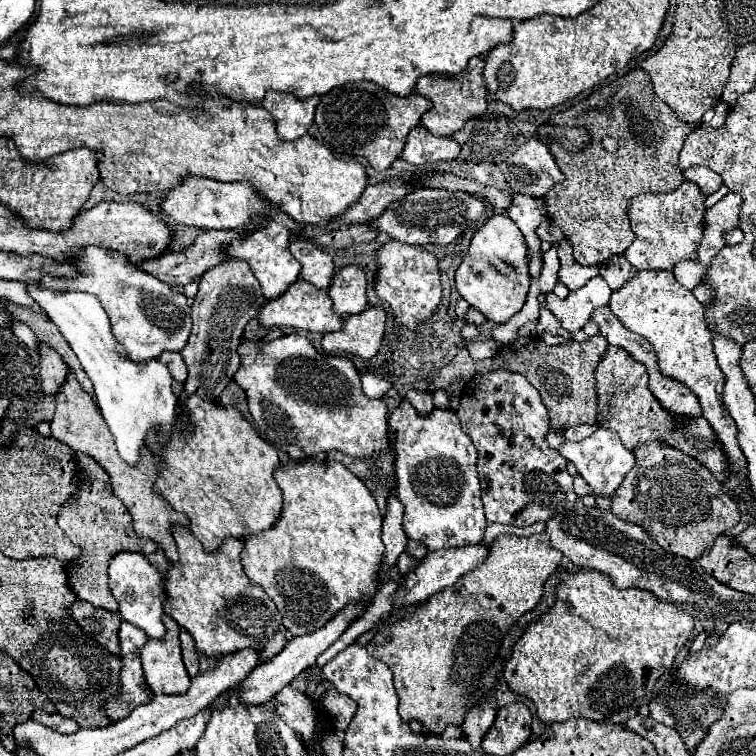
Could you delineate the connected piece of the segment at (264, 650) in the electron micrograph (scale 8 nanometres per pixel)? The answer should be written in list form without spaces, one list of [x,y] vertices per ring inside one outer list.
[[[172,528],[176,546],[178,546],[178,554],[180,560],[178,564],[168,568],[166,574],[166,588],[168,588],[168,602],[164,606],[166,614],[172,616],[182,628],[186,628],[194,642],[196,642],[196,650],[204,656],[210,658],[218,658],[218,656],[226,656],[232,652],[240,652],[248,646],[256,648],[260,652],[262,662],[272,660],[278,652],[282,652],[282,648],[286,646],[286,628],[280,620],[280,612],[276,610],[274,602],[264,594],[262,588],[252,586],[248,576],[244,574],[244,566],[242,566],[242,550],[244,550],[244,542],[236,540],[236,538],[228,538],[218,554],[206,554],[200,540],[192,536],[192,532],[188,528]]]

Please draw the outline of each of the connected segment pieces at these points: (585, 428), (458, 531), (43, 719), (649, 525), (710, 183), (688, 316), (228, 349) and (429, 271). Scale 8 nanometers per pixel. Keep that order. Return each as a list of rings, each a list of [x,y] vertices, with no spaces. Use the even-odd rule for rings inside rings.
[[[580,424],[580,426],[572,426],[572,428],[564,430],[564,436],[566,436],[568,442],[578,442],[578,440],[584,440],[586,436],[590,436],[590,434],[596,432],[596,430],[598,430],[596,424],[592,424],[592,426],[588,426],[588,424]]]
[[[406,400],[388,418],[390,430],[394,434],[396,450],[396,480],[398,480],[398,498],[404,504],[404,532],[408,538],[424,542],[430,552],[440,548],[454,548],[464,544],[476,544],[482,540],[488,526],[484,518],[484,508],[480,500],[480,480],[476,472],[478,452],[472,440],[464,434],[460,420],[454,410],[434,408],[430,414],[422,416]]]
[[[36,710],[30,718],[44,724],[44,726],[48,726],[48,728],[52,728],[52,730],[56,730],[56,732],[60,732],[60,734],[72,734],[72,732],[76,732],[76,728],[80,728],[74,720],[68,720],[68,718],[60,716],[58,712],[48,714],[44,710]]]
[[[660,442],[634,448],[636,464],[612,498],[612,514],[642,526],[666,552],[696,560],[714,540],[740,522],[738,504],[722,492],[720,482],[698,460]]]
[[[692,166],[692,168],[684,170],[684,178],[690,180],[690,182],[694,182],[694,184],[698,184],[700,190],[706,196],[712,194],[712,192],[716,192],[722,186],[720,176],[716,172],[712,172],[710,168],[706,168],[706,166]]]
[[[640,270],[636,272],[636,276],[626,280],[622,288],[612,292],[610,308],[628,330],[632,330],[634,334],[640,334],[650,342],[652,350],[656,352],[658,368],[662,376],[672,378],[680,384],[686,384],[696,394],[702,406],[704,418],[710,422],[720,442],[724,444],[724,450],[732,462],[730,466],[732,474],[734,476],[746,474],[746,460],[736,442],[738,430],[734,428],[734,420],[732,416],[728,416],[728,410],[724,408],[724,402],[722,402],[724,376],[712,352],[712,336],[706,328],[704,306],[694,298],[694,294],[688,288],[678,284],[672,272]]]
[[[242,260],[222,262],[216,268],[204,272],[198,284],[198,294],[192,304],[192,332],[186,346],[180,350],[186,366],[188,378],[180,388],[178,402],[182,408],[182,434],[192,434],[194,424],[188,420],[188,410],[184,400],[190,396],[200,396],[202,400],[218,400],[222,390],[234,378],[234,372],[240,366],[238,342],[242,338],[244,326],[256,316],[258,308],[264,304],[264,296],[258,280],[254,278],[248,264]]]
[[[388,240],[376,250],[376,296],[380,300],[388,300],[396,326],[406,326],[410,330],[418,330],[436,310],[442,300],[442,284],[438,272],[438,258],[420,246],[400,244],[396,240]]]

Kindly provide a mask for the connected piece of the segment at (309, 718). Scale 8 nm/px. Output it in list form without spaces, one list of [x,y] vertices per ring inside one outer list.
[[[284,686],[276,694],[276,702],[276,714],[294,730],[294,734],[302,740],[312,740],[316,730],[316,716],[310,698],[290,686]]]

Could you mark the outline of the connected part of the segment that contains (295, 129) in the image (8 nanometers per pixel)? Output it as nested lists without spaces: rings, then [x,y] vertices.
[[[268,90],[262,100],[262,108],[266,108],[274,116],[276,130],[282,140],[298,140],[312,126],[314,108],[318,100],[320,100],[318,96],[298,100],[292,98],[290,94]]]

